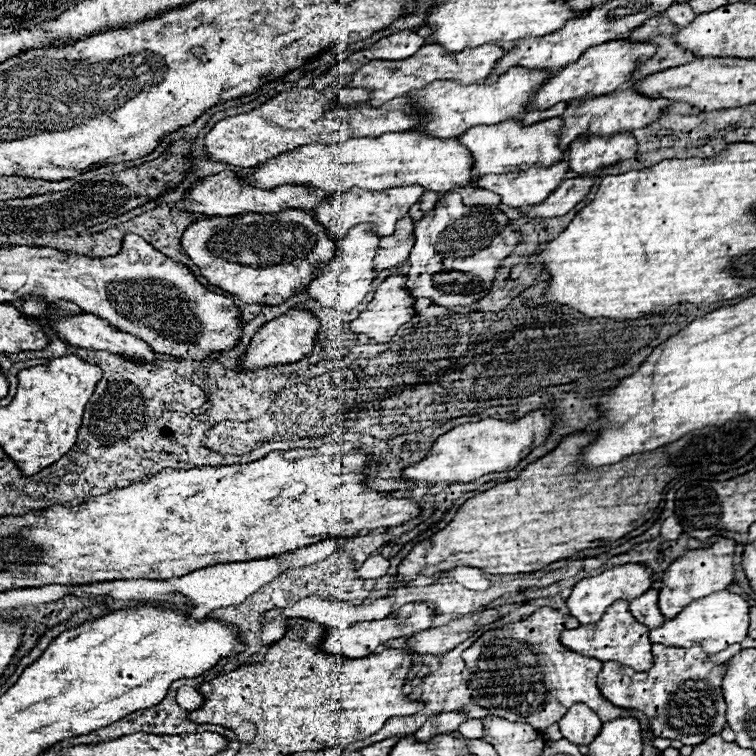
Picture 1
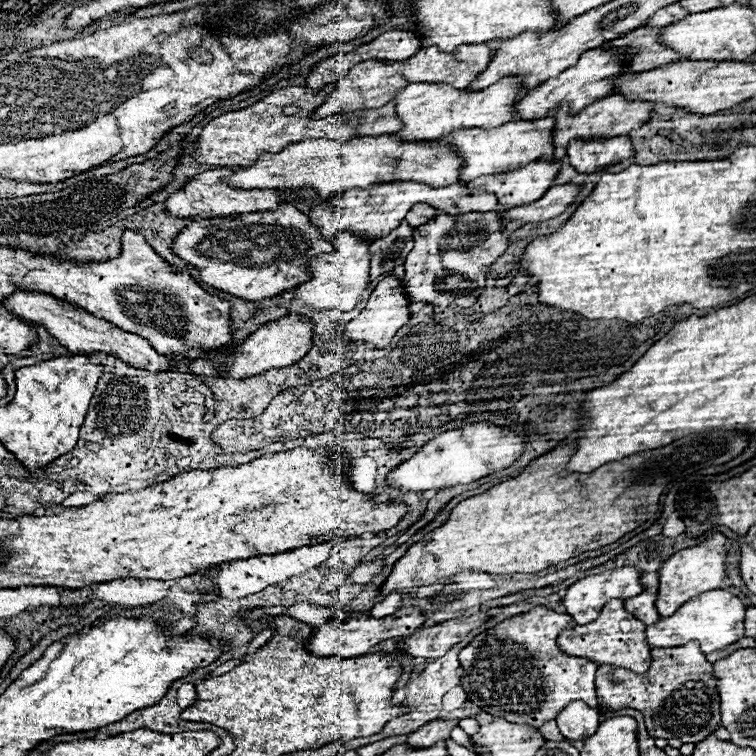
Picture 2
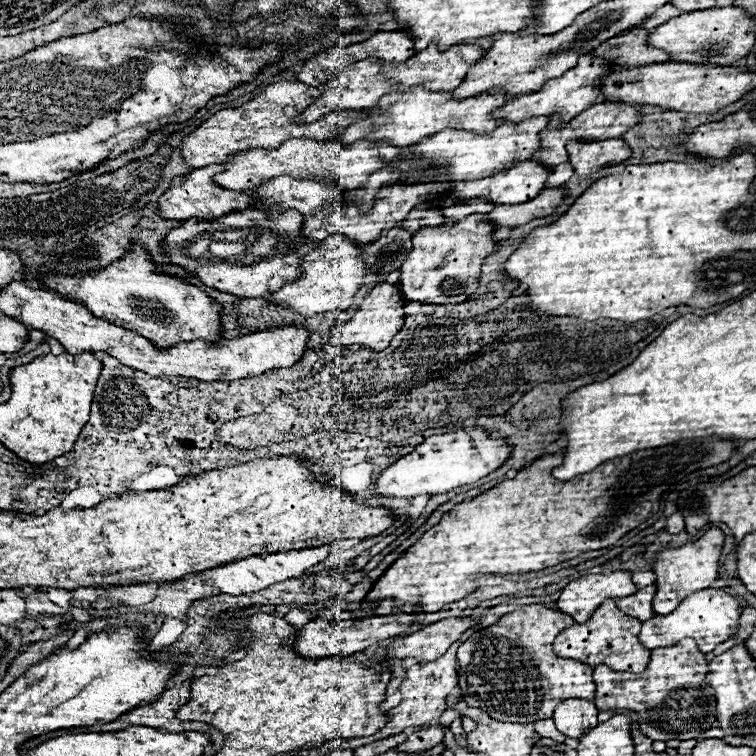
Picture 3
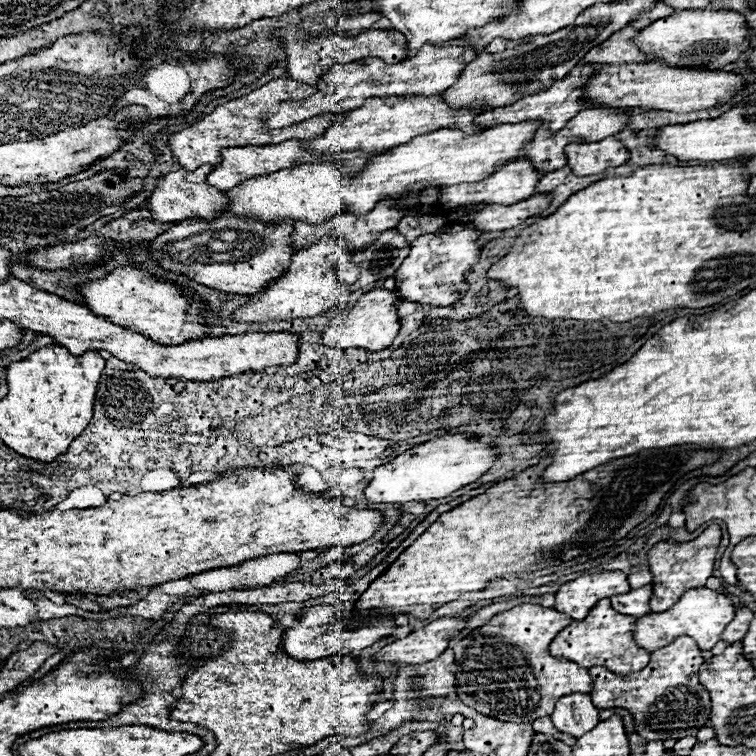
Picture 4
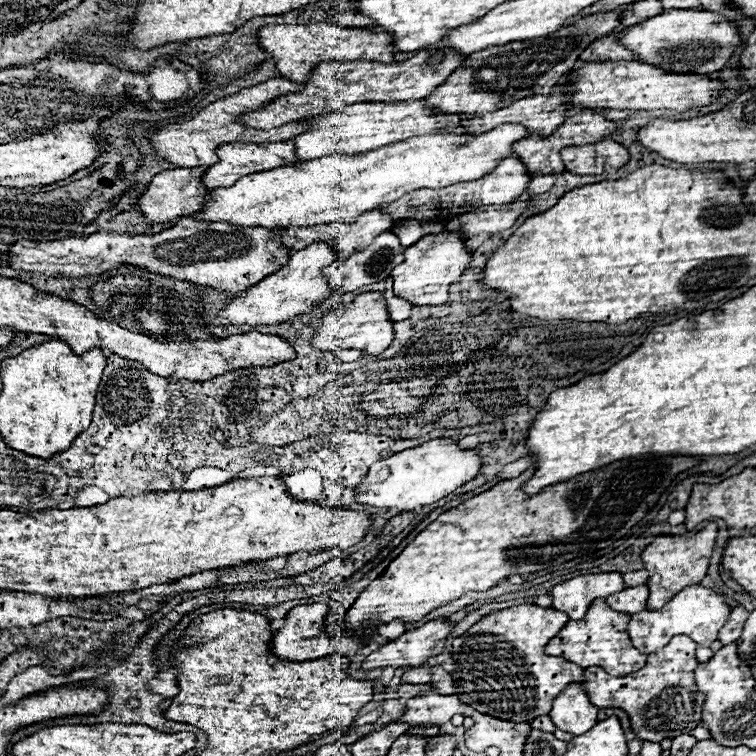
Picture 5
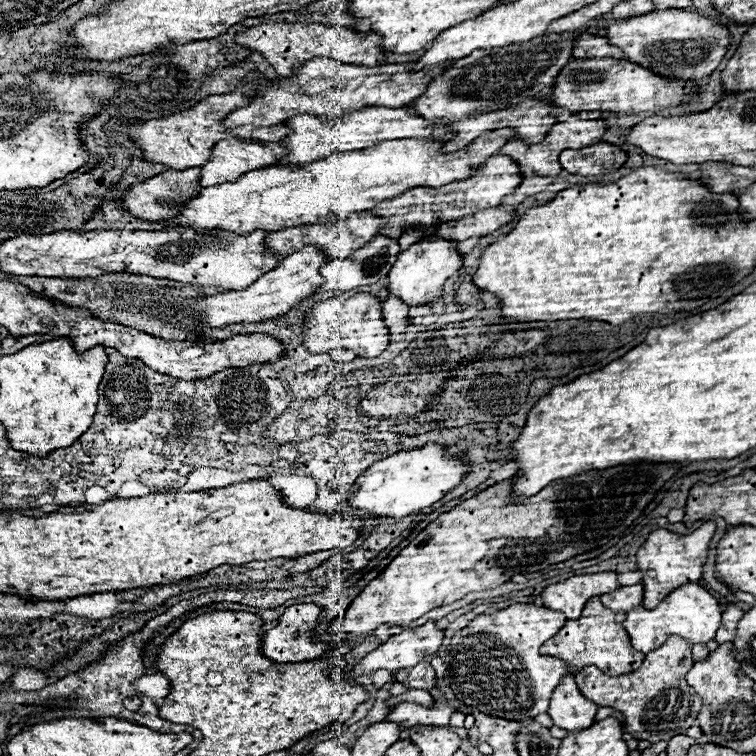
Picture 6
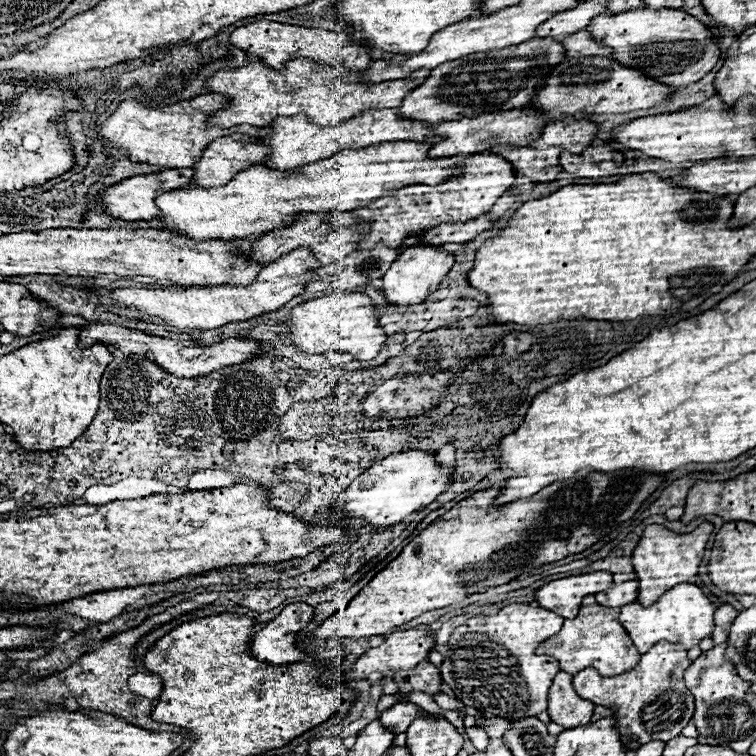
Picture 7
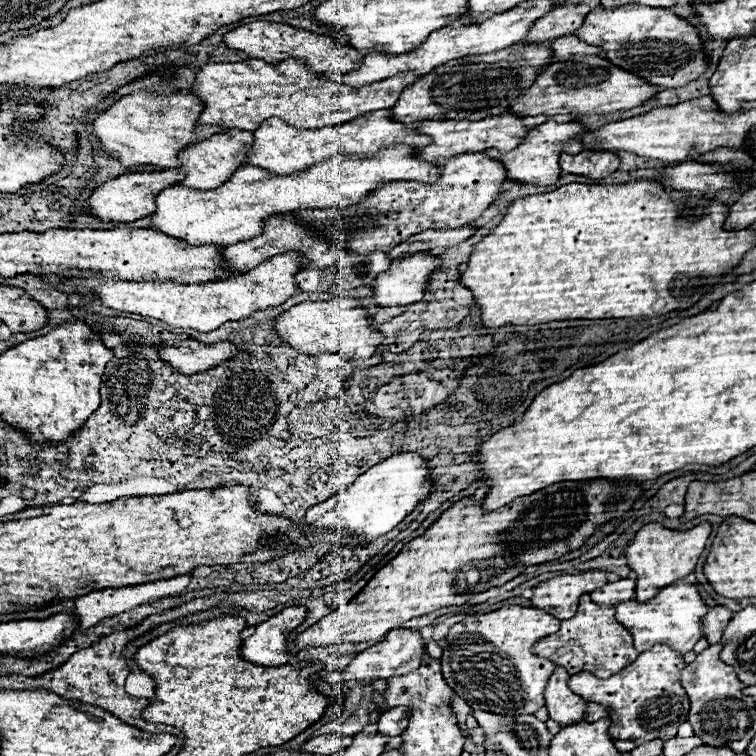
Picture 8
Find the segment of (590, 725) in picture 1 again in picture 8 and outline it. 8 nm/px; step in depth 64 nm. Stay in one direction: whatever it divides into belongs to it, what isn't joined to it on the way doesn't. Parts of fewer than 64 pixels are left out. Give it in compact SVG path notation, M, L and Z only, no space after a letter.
M556 666L556 670L552 672L552 676L546 682L544 688L544 700L546 700L546 708L550 712L550 718L562 726L570 726L582 720L584 710L586 710L586 700L582 700L578 694L570 692L566 680L570 678L570 674L566 672L566 668Z

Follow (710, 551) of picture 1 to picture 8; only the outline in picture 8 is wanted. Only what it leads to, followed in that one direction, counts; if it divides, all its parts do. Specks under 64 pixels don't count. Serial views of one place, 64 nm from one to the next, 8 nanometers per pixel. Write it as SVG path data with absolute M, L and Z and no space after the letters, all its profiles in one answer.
M658 522L644 524L634 538L628 542L624 556L630 566L630 570L636 574L636 600L646 602L650 596L658 594L658 588L664 588L666 584L672 584L674 580L680 580L694 572L696 562L700 554L704 552L706 540L710 536L710 524L702 522L686 532L668 530Z

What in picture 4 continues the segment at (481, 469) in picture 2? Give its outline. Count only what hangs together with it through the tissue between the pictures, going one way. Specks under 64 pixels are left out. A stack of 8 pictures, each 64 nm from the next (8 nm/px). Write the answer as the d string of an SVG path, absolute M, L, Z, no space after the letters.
M446 434L418 444L394 460L374 468L372 480L364 488L368 502L386 504L408 504L408 502L430 502L450 496L454 490L476 482L496 460L496 450L490 444L470 440L472 434Z

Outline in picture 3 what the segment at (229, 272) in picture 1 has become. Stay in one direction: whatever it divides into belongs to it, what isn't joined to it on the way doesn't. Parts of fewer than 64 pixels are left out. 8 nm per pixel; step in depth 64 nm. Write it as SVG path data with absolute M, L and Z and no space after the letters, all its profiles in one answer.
M230 212L218 220L190 218L182 226L172 228L160 244L170 264L184 268L202 284L240 298L262 298L274 288L282 288L286 280L300 276L300 260L316 248L316 242L300 234L302 216L298 212Z

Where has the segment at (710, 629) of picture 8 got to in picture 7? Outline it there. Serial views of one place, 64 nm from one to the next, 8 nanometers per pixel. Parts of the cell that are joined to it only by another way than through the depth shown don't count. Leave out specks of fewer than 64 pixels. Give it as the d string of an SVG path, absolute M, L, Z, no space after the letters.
M724 604L716 610L716 614L714 614L714 632L710 636L714 644L726 642L726 636L730 632L730 624L734 622L734 616L738 616L738 610L734 610L728 604Z

